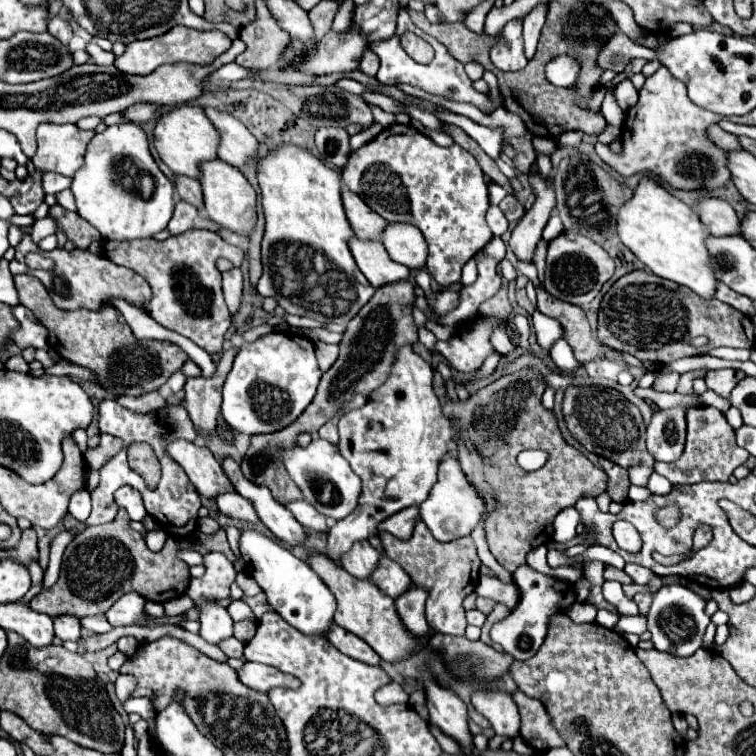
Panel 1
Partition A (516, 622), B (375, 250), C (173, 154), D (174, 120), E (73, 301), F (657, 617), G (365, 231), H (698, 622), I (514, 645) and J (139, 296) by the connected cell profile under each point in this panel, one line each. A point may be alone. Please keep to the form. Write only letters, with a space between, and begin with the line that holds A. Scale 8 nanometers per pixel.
A I
B
C D
E J
F H
G

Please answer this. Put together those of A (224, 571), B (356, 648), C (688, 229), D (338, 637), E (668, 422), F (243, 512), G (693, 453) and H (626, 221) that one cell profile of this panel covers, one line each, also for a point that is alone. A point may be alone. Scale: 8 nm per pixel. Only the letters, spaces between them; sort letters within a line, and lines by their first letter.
A
B D
C H
E
F
G

